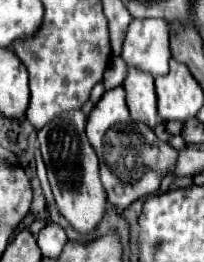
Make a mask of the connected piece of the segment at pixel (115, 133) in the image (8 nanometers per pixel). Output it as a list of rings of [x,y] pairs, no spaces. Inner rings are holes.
[[[121,86],[107,90],[95,104],[87,120],[87,138],[99,156],[101,180],[107,190],[107,200],[115,208],[125,210],[137,198],[151,196],[159,188],[161,178],[167,172],[173,172],[173,158],[177,156],[177,152],[157,150],[149,146],[147,138],[143,138],[143,134],[129,116],[125,104],[125,90]]]

